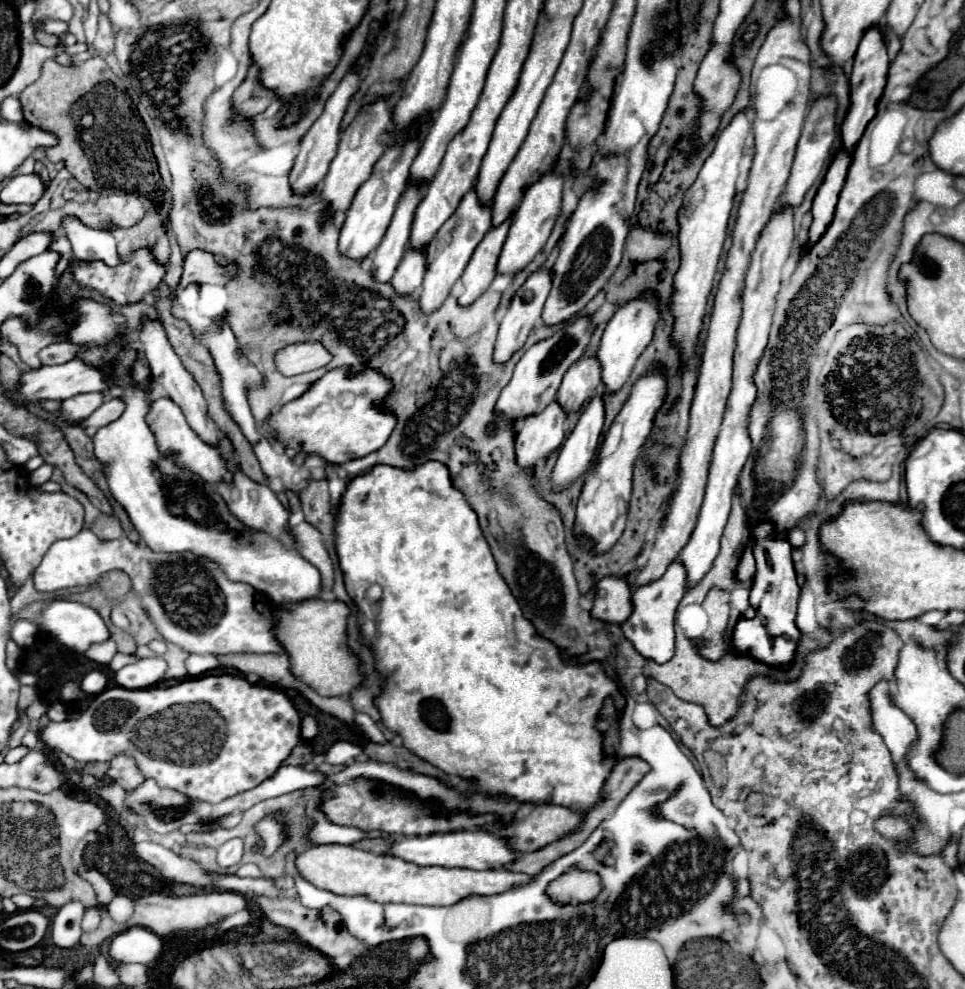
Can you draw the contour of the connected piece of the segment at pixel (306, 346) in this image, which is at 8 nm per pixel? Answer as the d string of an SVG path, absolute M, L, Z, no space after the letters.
M321 340L289 344L275 352L275 366L283 376L295 376L309 370L317 370L331 362L331 352Z

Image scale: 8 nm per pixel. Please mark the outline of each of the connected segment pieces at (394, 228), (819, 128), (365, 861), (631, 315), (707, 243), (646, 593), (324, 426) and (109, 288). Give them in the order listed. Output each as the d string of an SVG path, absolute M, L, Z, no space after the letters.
M419 180L419 182L411 182L409 188L403 192L403 196L397 204L395 216L393 216L381 244L375 248L375 252L371 256L371 272L373 272L375 280L389 282L393 278L395 268L401 262L405 248L409 244L413 212L419 206L419 202L423 200L425 190L427 190L427 182Z
M823 98L811 104L809 114L805 118L805 126L795 150L795 160L793 160L793 168L791 168L791 176L787 180L785 192L781 192L779 200L777 200L777 208L797 208L801 206L807 190L813 186L813 182L817 180L831 148L833 142L837 140L837 132L835 132L835 98Z
M323 844L303 852L297 858L299 874L315 884L321 890L329 890L339 896L367 896L375 902L401 902L401 904L425 904L425 906L451 906L469 896L495 896L497 892L507 892L509 888L517 888L517 884L529 884L533 876L511 872L511 870L467 870L467 868L443 868L443 866L417 866L413 862L405 862L397 856L377 856L369 852L355 850L353 846L341 844Z
M643 290L643 294L625 302L615 312L615 316L609 320L609 324L603 332L599 350L597 350L597 360L601 362L601 380L607 390L615 392L625 384L639 354L649 346L649 342L653 338L653 328L657 324L657 316L659 316L659 298L655 294L655 290Z
M739 112L733 122L719 134L713 154L705 160L695 184L685 192L685 204L679 214L679 244L681 244L681 266L673 278L673 298L671 312L675 316L673 342L681 346L683 360L689 360L695 350L697 334L703 326L703 316L707 312L707 296L713 286L713 276L717 270L719 254L727 236L727 222L735 198L735 182L739 176L739 162L743 148L747 144L751 122L745 112Z
M673 560L661 578L633 590L633 612L621 628L623 628L625 638L631 640L633 646L645 658L651 658L659 664L671 660L675 652L675 630L673 630L675 610L687 590L689 590L689 584L687 584L685 566L679 560Z
M349 366L329 370L323 378L313 382L313 386L301 398L285 404L277 414L271 416L269 424L277 430L277 438L285 446L293 450L303 450L305 454L319 454L329 464L345 464L349 460L363 458L379 450L389 440L397 424L397 416L387 408L381 410L381 406L387 400L389 392L393 392L393 380L389 380L389 376L385 376L383 372L377 372L375 368L365 368L357 374L349 374L349 370L351 370Z
M139 248L139 250L133 250L127 258L121 258L121 264L117 264L117 268L109 268L107 264L101 264L101 260L77 260L77 258L71 258L69 260L69 270L73 274L73 280L85 288L85 290L95 290L99 292L101 296L113 300L117 306L123 306L123 304L135 304L139 300L143 300L143 296L151 294L153 290L159 288L159 284L163 282L167 270L169 270L169 264L161 264L157 262L157 258L153 256L151 248Z

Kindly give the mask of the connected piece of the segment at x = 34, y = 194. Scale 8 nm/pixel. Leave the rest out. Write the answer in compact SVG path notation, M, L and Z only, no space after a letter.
M39 174L15 176L1 192L1 202L5 204L35 204L45 194L47 186L39 178Z

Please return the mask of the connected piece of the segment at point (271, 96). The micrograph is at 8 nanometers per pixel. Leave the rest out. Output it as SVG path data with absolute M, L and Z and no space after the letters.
M253 66L249 70L249 76L233 94L235 108L243 116L251 116L251 118L265 112L267 106L273 104L275 100L277 100L277 92L273 92L261 84L261 70L257 66Z

